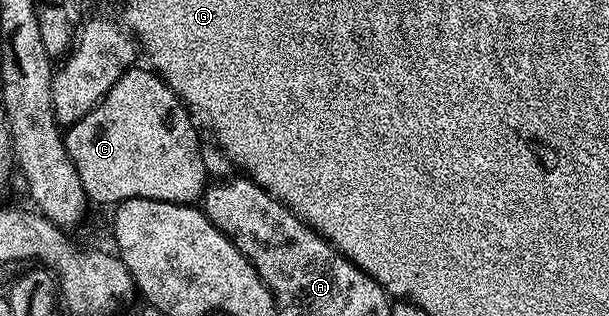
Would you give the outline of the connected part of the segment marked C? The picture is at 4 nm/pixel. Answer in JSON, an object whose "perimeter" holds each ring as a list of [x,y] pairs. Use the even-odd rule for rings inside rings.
{"perimeter":[[[126,68],[122,72],[121,78],[114,83],[111,91],[107,91],[107,95],[97,104],[90,113],[83,115],[83,119],[79,119],[71,126],[64,130],[63,136],[65,146],[67,147],[67,155],[71,159],[71,163],[75,163],[75,171],[79,171],[79,183],[83,183],[83,191],[86,197],[94,206],[109,205],[108,207],[116,207],[122,201],[131,199],[132,197],[142,197],[143,199],[159,199],[167,203],[175,203],[176,205],[192,205],[200,202],[205,196],[205,187],[207,184],[207,174],[203,167],[203,159],[201,158],[202,138],[197,138],[199,132],[198,126],[189,115],[189,110],[185,108],[181,102],[181,97],[174,89],[162,79],[152,68],[145,69],[129,69]]]}

